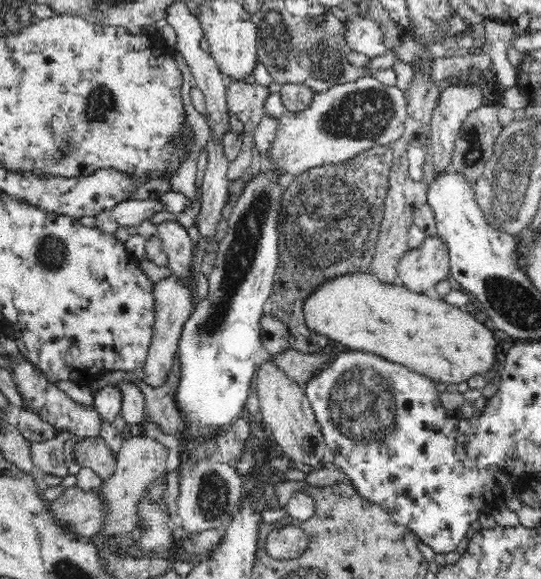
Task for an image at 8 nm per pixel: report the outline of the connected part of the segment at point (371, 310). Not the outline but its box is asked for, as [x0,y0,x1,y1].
[304,271,496,383]

